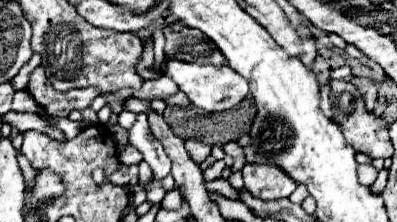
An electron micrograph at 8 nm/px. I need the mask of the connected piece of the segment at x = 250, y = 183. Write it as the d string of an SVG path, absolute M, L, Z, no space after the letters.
M245 165L243 167L243 179L245 189L263 201L273 201L281 197L289 197L297 183L291 181L281 169L275 169L273 165Z

